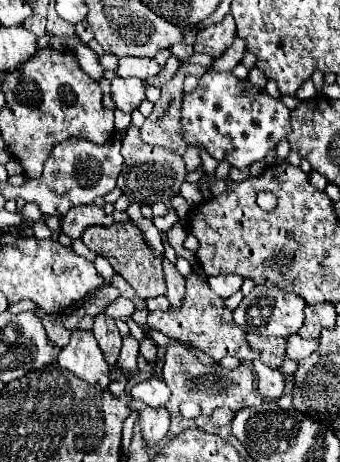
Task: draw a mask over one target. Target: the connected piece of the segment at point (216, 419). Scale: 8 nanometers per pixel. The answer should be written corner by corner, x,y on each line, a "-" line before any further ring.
214,410
214,412
212,412
212,424
214,424
214,426
230,424
232,418
234,418
234,412
232,412
232,410

